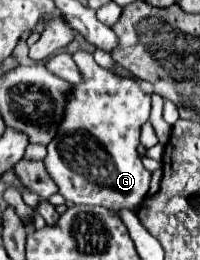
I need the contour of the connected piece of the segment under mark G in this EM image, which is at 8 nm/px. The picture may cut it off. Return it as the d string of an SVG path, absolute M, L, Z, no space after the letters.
M76 52L74 62L78 62L84 82L78 84L68 98L64 120L48 144L44 164L66 202L104 206L114 212L124 208L134 212L146 198L152 176L142 166L136 150L140 144L140 128L150 114L150 94L134 80L114 76L100 68L90 52Z

